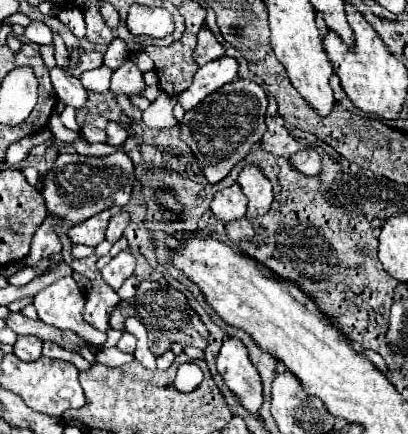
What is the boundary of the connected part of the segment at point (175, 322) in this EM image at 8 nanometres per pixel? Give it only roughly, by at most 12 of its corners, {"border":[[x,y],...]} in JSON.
{"border":[[141,281],[135,297],[111,315],[145,325],[149,349],[175,343],[205,349],[209,331],[185,293]]}

